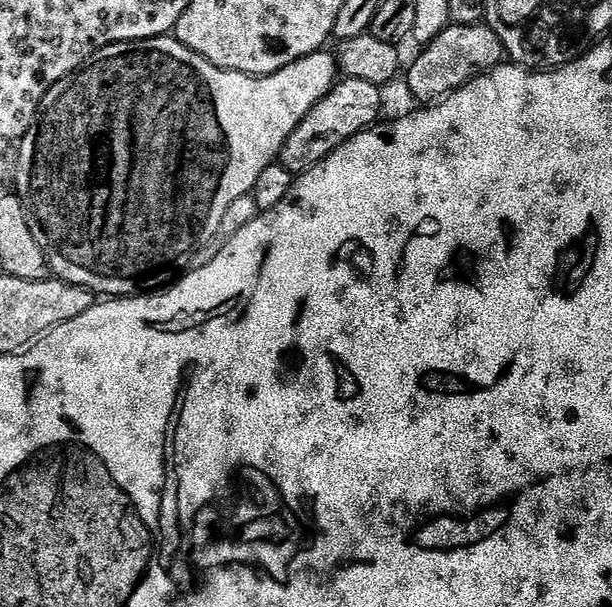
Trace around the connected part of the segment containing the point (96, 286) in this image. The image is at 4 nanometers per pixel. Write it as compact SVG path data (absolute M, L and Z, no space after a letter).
M176 37L137 39L134 43L113 43L100 49L77 71L56 81L56 85L48 89L44 101L38 106L38 115L32 129L28 129L28 133L17 144L16 194L26 207L32 237L40 241L40 249L44 249L51 272L66 283L87 287L89 291L102 297L133 297L149 292L155 285L169 284L175 278L174 271L183 270L181 259L196 254L210 238L218 235L220 221L224 221L228 205L253 192L256 177L260 177L260 173L264 173L264 169L268 169L268 165L281 156L282 146L286 144L296 125L300 125L300 121L312 110L314 104L319 103L334 88L340 72L337 58L328 52L326 49L313 51L308 57L297 59L275 75L255 77L239 71L225 71L212 65Z

